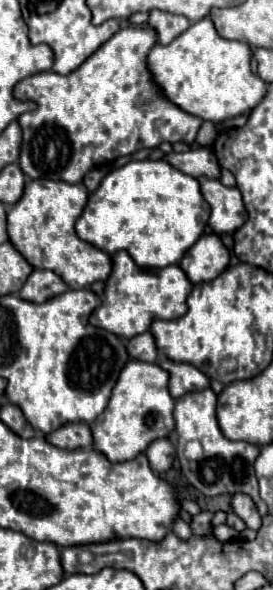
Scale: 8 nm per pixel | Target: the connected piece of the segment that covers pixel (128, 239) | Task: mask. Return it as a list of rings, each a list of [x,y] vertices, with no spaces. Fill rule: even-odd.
[[[129,161],[123,167],[111,171],[89,197],[83,215],[77,221],[77,235],[95,245],[97,249],[113,255],[125,249],[139,267],[167,267],[183,259],[187,249],[203,235],[209,219],[209,203],[201,195],[201,185],[195,177],[181,173],[169,161]]]

